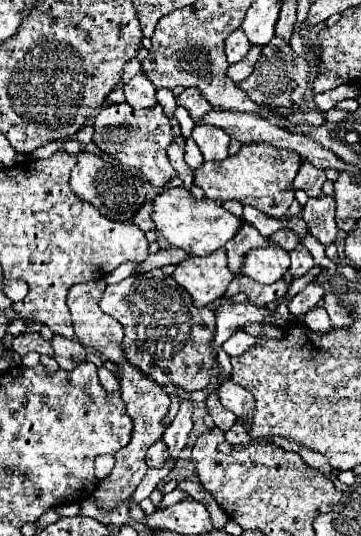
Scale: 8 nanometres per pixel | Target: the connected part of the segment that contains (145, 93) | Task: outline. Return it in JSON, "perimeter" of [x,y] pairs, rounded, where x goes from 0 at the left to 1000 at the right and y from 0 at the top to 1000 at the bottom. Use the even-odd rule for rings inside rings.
{"perimeter":[[[377,138],[355,157],[338,160],[349,190],[366,201],[410,201],[427,198],[432,187],[432,164],[427,157],[416,157],[416,149],[399,138]]]}

